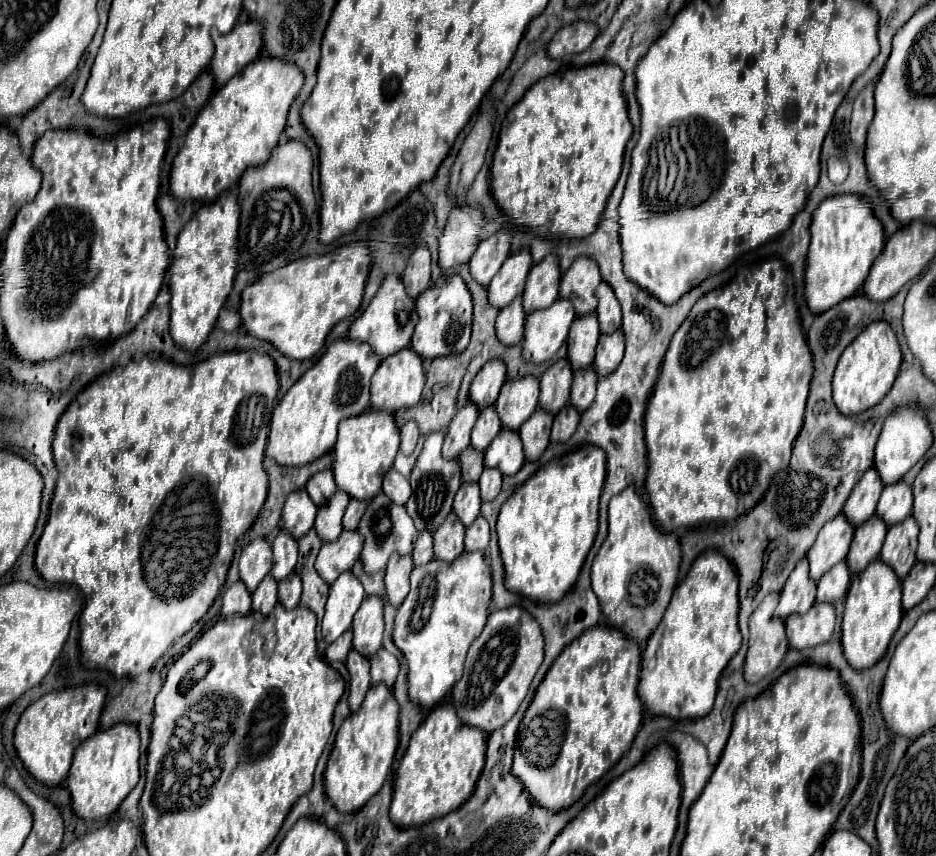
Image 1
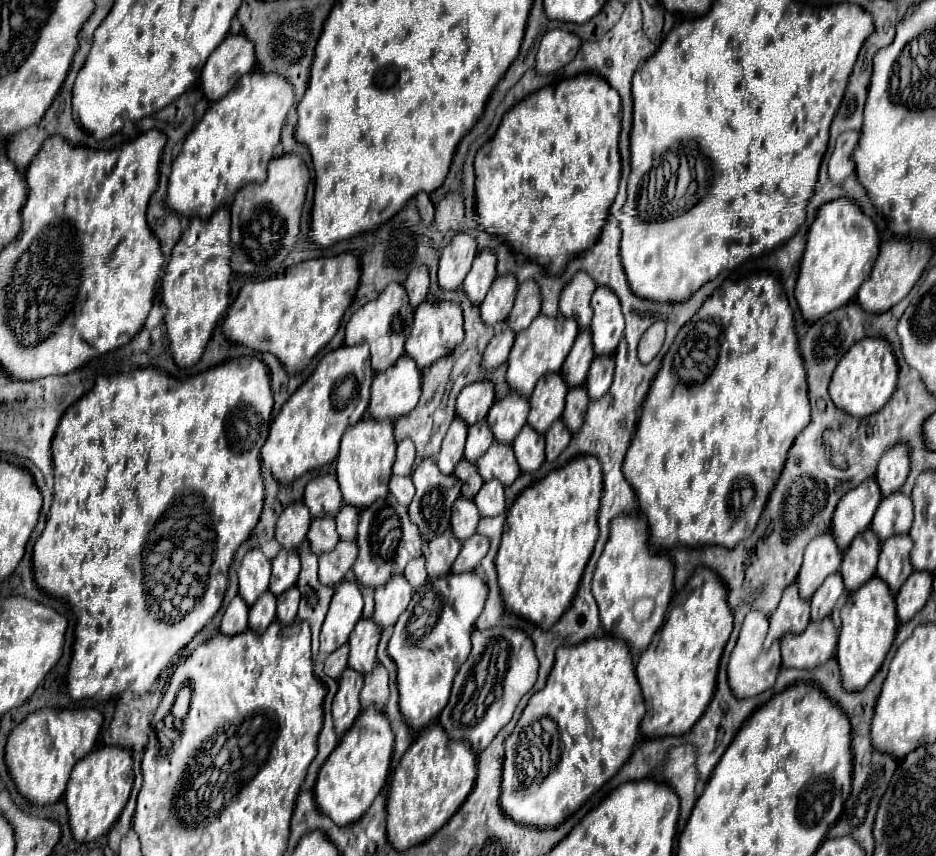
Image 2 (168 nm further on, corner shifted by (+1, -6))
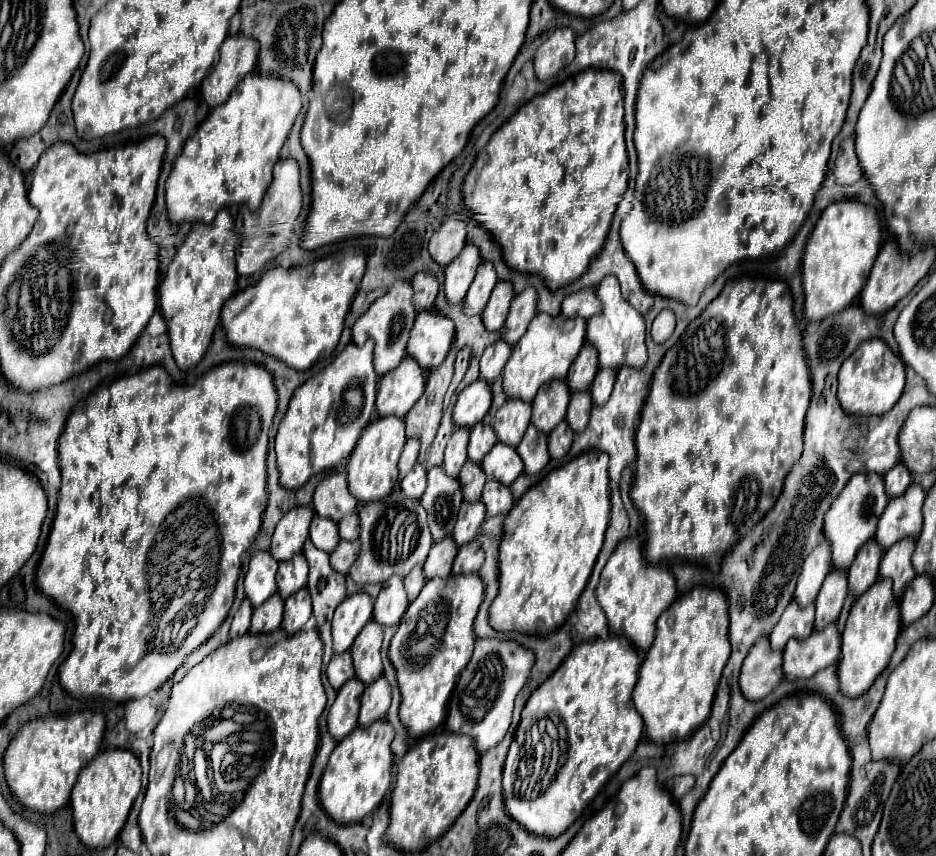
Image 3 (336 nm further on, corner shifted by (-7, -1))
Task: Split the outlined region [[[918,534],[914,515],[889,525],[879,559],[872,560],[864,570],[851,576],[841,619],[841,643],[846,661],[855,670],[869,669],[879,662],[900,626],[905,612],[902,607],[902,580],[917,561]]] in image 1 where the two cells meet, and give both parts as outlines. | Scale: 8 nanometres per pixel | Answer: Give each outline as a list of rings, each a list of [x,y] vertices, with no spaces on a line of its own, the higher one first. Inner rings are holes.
[[[910,515],[904,520],[887,527],[885,542],[882,546],[879,560],[892,568],[900,581],[910,572],[916,563],[917,536],[919,527]]]
[[[872,560],[864,570],[851,576],[841,621],[843,654],[855,670],[871,668],[884,656],[902,621],[902,581],[882,560]]]

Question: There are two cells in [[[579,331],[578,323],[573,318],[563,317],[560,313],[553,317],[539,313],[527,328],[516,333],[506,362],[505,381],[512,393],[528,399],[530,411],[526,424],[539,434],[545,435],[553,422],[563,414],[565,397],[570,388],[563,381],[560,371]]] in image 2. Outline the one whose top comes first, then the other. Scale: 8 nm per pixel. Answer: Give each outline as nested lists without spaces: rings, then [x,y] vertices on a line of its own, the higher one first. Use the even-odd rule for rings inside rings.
[[[539,313],[527,328],[516,333],[506,362],[505,381],[510,391],[529,399],[540,378],[546,377],[546,374],[560,373],[579,331],[578,323],[573,318],[563,317],[560,313],[553,317]]]
[[[560,373],[546,374],[546,377],[540,378],[528,399],[530,411],[526,424],[545,435],[563,414],[569,389]]]

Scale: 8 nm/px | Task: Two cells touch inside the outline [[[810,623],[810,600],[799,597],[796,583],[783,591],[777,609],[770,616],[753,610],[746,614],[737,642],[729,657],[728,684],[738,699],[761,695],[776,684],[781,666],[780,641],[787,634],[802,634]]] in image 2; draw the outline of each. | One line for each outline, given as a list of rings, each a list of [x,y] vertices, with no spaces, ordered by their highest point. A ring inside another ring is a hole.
[[[796,583],[783,591],[781,601],[768,617],[768,633],[764,645],[769,649],[775,641],[787,634],[802,634],[810,623],[810,600],[799,597]]]
[[[753,610],[746,614],[737,642],[729,657],[727,667],[728,684],[738,699],[761,695],[776,684],[781,666],[780,641],[775,641],[769,649],[764,645],[768,633],[768,615]]]

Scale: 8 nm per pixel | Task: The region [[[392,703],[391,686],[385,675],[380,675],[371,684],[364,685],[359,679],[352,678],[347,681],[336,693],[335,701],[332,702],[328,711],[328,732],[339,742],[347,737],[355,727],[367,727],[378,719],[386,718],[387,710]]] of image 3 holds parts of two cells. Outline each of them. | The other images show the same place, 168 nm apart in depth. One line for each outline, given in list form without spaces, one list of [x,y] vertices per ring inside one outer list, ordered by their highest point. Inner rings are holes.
[[[380,675],[364,689],[360,702],[358,726],[367,727],[378,719],[386,718],[391,703],[391,686],[389,686],[385,675]]]
[[[352,678],[347,681],[336,693],[328,711],[328,732],[339,742],[358,727],[361,696],[366,685],[359,679]]]

